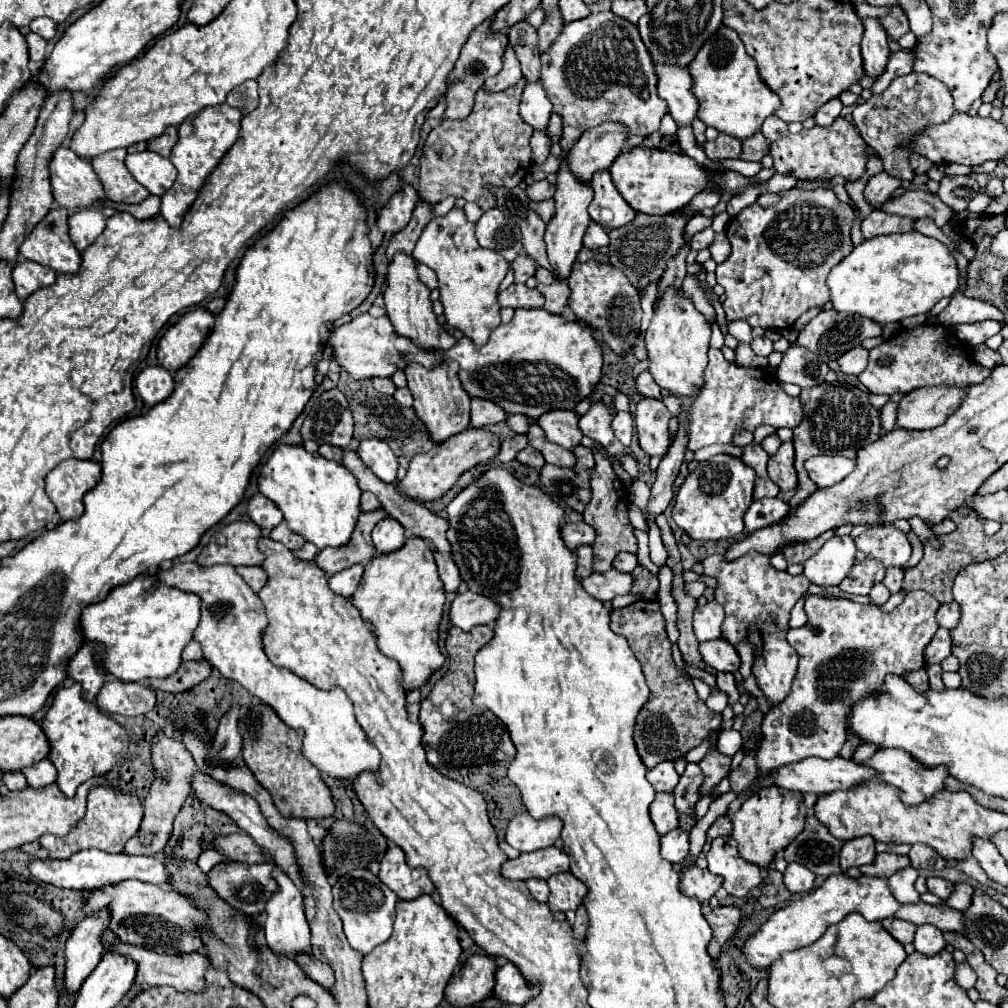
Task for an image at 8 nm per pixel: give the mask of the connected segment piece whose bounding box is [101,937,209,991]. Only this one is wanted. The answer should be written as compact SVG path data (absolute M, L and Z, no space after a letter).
M101 937L103 943L103 951L115 951L115 953L123 953L125 957L133 959L137 963L137 977L135 983L143 989L147 987L173 987L177 991L203 991L205 989L205 969L209 967L209 961L205 955L201 953L191 953L191 955L167 955L167 953L155 953L143 947L135 947L135 945L127 945L127 943L119 943L119 939L107 939Z

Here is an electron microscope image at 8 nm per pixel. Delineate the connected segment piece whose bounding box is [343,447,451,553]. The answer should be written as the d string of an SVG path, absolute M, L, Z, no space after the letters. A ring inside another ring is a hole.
M349 447L343 449L343 465L357 477L361 491L371 491L371 493L379 499L381 507L383 507L395 521L399 521L399 523L403 525L403 529L405 529L409 535L421 537L421 539L429 541L439 553L449 553L449 551L451 551L451 545L447 543L447 535L445 535L445 533L447 533L447 521L445 521L443 517L431 513L431 511L429 511L423 503L419 503L419 501L401 499L401 493L399 493L393 485L385 485L383 481L375 479L375 475L371 475L371 471L361 463L361 459L359 459L359 455L357 455L355 449L349 449Z

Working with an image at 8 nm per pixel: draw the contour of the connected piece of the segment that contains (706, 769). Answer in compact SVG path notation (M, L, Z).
M717 743L711 745L709 753L699 761L699 767L701 767L704 774L704 782L701 785L700 795L705 797L707 793L711 793L711 789L713 789L723 777L727 777L729 769L731 769L731 761L733 761L733 757L723 755L723 753L717 751Z

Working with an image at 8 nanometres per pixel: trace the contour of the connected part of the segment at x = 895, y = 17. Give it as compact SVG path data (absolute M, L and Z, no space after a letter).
M891 5L889 15L879 17L879 21L883 23L883 27L885 27L885 31L887 31L887 35L889 35L891 39L899 39L899 21L907 21L907 17L905 17L905 13L899 11L899 9L893 13L893 7L897 7L897 5Z

